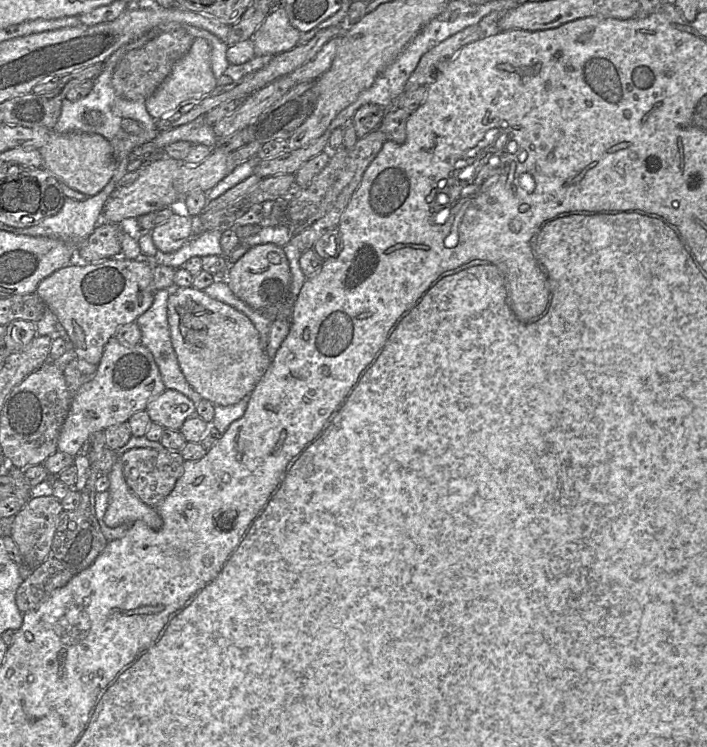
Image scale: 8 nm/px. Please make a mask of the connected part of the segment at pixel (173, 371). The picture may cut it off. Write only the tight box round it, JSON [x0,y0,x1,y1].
[135,291,202,406]

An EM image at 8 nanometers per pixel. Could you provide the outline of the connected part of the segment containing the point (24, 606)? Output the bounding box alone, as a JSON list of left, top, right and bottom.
[16,430,108,613]

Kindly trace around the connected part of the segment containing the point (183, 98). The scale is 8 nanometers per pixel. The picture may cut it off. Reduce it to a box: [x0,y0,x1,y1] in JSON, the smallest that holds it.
[145,38,217,120]

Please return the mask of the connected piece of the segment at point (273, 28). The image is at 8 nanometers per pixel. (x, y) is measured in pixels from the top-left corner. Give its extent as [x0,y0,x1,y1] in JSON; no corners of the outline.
[253,5,301,56]

